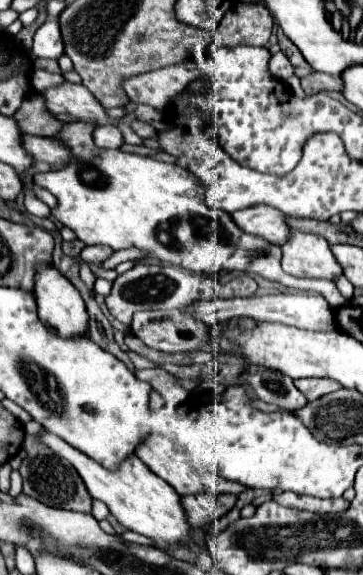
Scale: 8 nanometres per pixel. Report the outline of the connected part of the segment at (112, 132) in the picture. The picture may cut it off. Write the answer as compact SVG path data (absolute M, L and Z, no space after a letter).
M103 125L103 127L95 127L93 141L99 149L117 149L121 147L123 137L115 125Z

